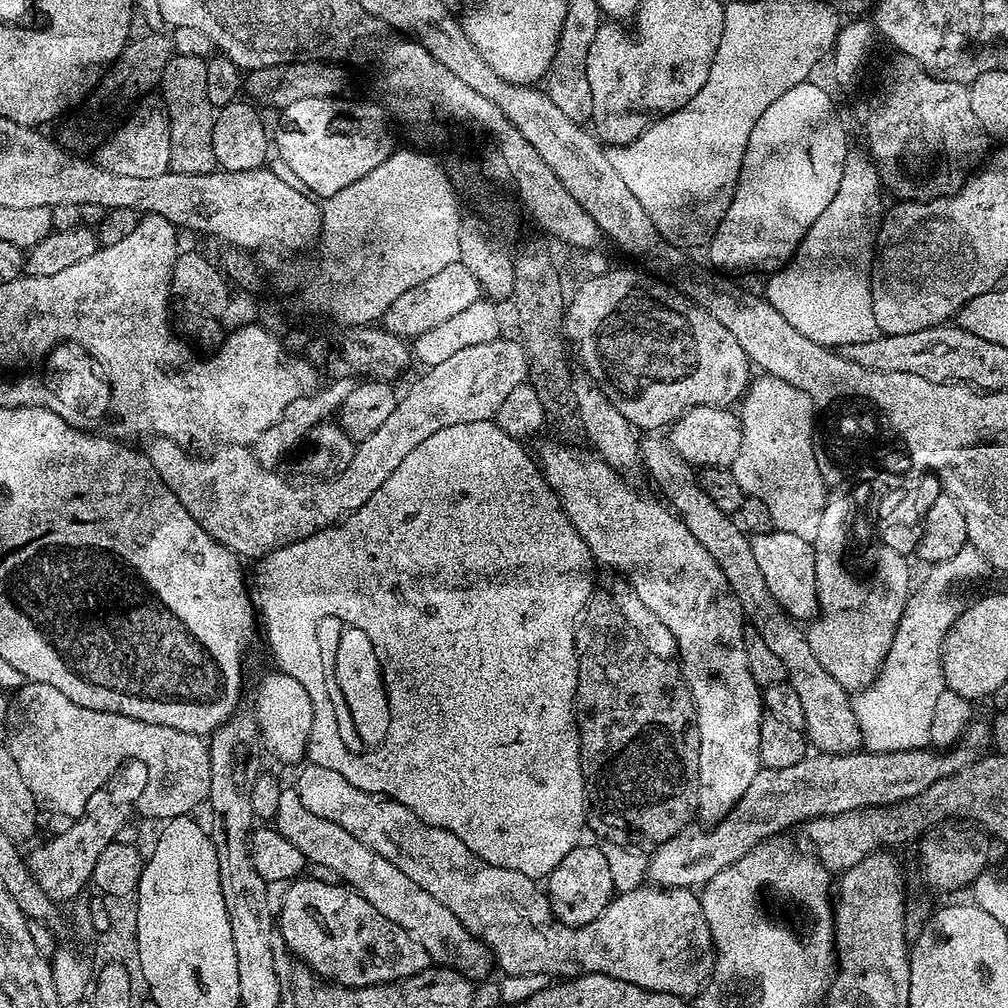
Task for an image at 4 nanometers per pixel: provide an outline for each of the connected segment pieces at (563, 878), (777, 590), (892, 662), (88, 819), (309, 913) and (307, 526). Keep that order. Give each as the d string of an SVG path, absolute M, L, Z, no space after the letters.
M581 842L576 845L558 866L554 866L552 873L546 877L546 891L552 913L564 924L572 928L586 926L594 922L594 918L601 916L606 906L612 901L616 892L614 879L610 876L610 869L606 857L600 846Z
M773 530L752 536L751 542L754 558L758 562L758 570L762 570L766 590L770 590L770 594L774 594L774 602L778 602L780 609L793 620L811 621L820 610L811 540L798 538L798 534Z
M968 543L965 548L958 550L958 554L954 554L954 558L946 558L946 562L938 562L937 564L933 564L927 570L929 571L928 577L921 582L920 588L918 584L918 587L908 598L908 605L906 605L904 608L904 613L900 618L900 625L894 634L894 642L890 642L890 650L882 662L880 672L878 675L876 675L876 677L874 677L872 683L869 684L867 688L859 689L859 691L855 693L854 699L852 700L852 713L856 715L856 721L860 727L860 739L862 741L863 747L869 752L909 752L915 748L929 747L930 721L934 719L934 705L938 702L938 694L942 694L946 687L944 682L944 643L946 643L948 640L948 632L952 628L952 623L954 623L954 621L960 617L962 611L962 603L960 604L959 598L952 593L952 587L954 587L955 584L972 584L975 582L975 580L982 579L987 572L990 572L990 565L988 559L986 559L985 556L983 556L981 552L977 550L977 548Z
M125 760L115 776L103 788L90 794L90 802L86 802L86 810L79 818L73 819L65 832L57 834L53 840L40 844L32 853L27 853L28 870L34 882L44 893L57 902L75 901L84 887L89 887L94 865L98 854L106 846L110 846L119 837L123 828L129 827L128 820L137 811L142 790L146 790L146 782L150 779L147 766L140 760Z
M297 878L287 885L288 888L284 892L284 897L280 900L280 908L278 904L278 936L284 939L284 944L297 956L297 961L303 962L307 967L322 980L327 980L334 984L340 984L344 988L361 988L362 986L374 986L375 984L389 984L395 980L405 980L414 974L418 974L422 970L426 970L430 966L430 961L426 950L415 938L406 930L402 930L402 926L398 926L394 922L390 922L390 918L382 918L382 914L378 914L378 910L374 910L374 906L370 906L370 902L366 902L364 896L360 896L353 889L343 882L333 882L328 880L304 880L305 878Z
M501 338L494 342L482 342L479 346L466 346L466 350L457 350L451 358L446 358L446 362L438 362L438 366L434 366L433 368L425 367L423 371L424 373L409 386L408 393L405 396L403 393L397 399L393 412L386 417L386 422L382 422L382 426L378 426L378 430L374 430L374 434L370 434L370 438L366 438L356 444L356 453L350 462L350 466L346 466L340 472L329 475L327 478L308 478L305 479L305 484L292 485L290 481L283 480L279 476L279 471L260 464L253 453L253 449L243 444L227 444L224 448L215 449L211 454L193 454L189 449L181 448L179 444L175 444L172 440L152 438L147 441L148 448L146 447L146 455L148 461L154 466L158 478L162 478L162 482L166 482L166 486L174 494L174 498L178 498L178 502L182 502L182 506L186 506L186 510L194 518L194 522L198 522L198 526L202 526L202 530L206 530L206 534L210 534L219 544L235 552L237 557L243 558L245 561L248 559L252 560L251 562L259 562L265 556L271 554L276 548L290 546L302 538L310 538L315 532L339 525L341 522L347 520L352 513L356 512L368 501L370 494L374 494L374 490L378 490L378 486L382 486L382 482L386 482L386 478L390 478L390 474L394 474L394 470L398 470L398 466L402 466L402 458L406 458L406 454L410 454L410 450L414 450L414 446L426 442L426 438L430 438L430 434L438 434L438 430L446 430L446 426L458 426L462 422L486 422L487 420L492 420L498 414L502 402L506 402L506 397L519 384L525 383L530 376L528 351L526 351L519 339L516 338L512 338L512 340Z

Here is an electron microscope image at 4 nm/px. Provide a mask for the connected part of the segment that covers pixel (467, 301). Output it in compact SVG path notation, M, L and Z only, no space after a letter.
M454 263L450 266L442 266L438 274L426 278L418 286L410 286L406 294L398 294L394 302L384 312L382 317L382 327L388 332L393 332L401 338L415 338L426 334L426 330L434 330L434 326L446 322L449 318L454 318L461 310L466 310L474 306L482 298L478 278L466 270L466 266Z

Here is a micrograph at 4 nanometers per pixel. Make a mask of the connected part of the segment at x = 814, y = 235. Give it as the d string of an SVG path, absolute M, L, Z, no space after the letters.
M849 151L846 162L842 166L842 182L838 182L838 194L834 194L830 206L818 214L814 226L802 238L795 256L783 268L767 277L768 292L766 299L798 330L798 334L806 334L810 342L827 344L836 350L846 344L870 342L881 335L878 322L874 322L874 306L872 305L872 281L870 265L874 259L876 234L882 219L880 208L880 192L882 185L876 163L867 151Z

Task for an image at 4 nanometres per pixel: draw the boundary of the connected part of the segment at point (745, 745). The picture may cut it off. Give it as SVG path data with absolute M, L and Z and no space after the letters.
M544 444L540 448L540 456L538 455L538 467L544 474L544 481L548 483L548 486L560 499L560 505L564 507L564 513L568 515L568 520L572 524L573 533L579 539L580 536L584 539L589 554L598 563L613 568L616 574L623 577L629 587L634 590L634 594L638 594L638 598L642 598L642 606L649 608L654 614L654 618L658 618L658 622L662 622L662 626L666 626L666 630L670 630L670 634L674 636L678 664L683 671L684 681L688 683L688 688L692 691L692 701L696 707L696 721L698 722L698 802L696 803L696 816L701 825L711 826L717 824L730 810L734 810L734 806L740 801L742 794L746 794L750 782L754 782L754 774L758 774L758 770L762 766L760 756L756 751L758 750L760 719L766 713L762 707L762 689L759 684L754 682L754 678L750 674L750 666L744 649L744 629L746 627L744 611L740 609L740 603L736 595L732 593L730 582L726 582L726 574L722 574L722 570L718 566L718 562L714 562L710 550L706 550L706 546L702 546L702 542L698 542L698 538L694 538L694 534L690 534L690 530L686 530L686 526L680 520L680 517L672 511L671 507L659 499L656 501L654 497L639 492L634 485L627 484L623 480L625 477L619 471L611 468L598 455L591 451L588 452L583 452L580 448L559 448L556 444Z

